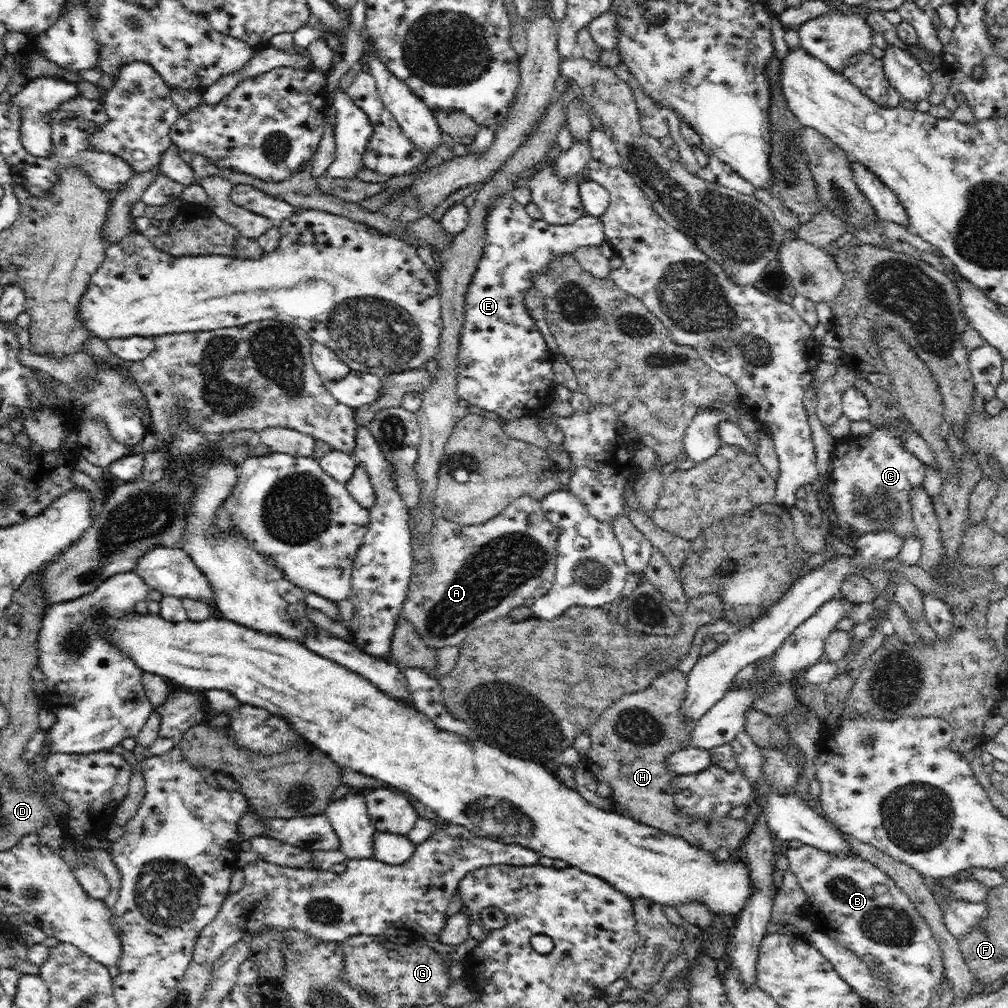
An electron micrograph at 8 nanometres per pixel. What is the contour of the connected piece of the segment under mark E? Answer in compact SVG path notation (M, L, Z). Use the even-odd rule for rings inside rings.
M511 194L498 196L486 214L484 252L465 296L465 317L460 335L458 353L457 392L461 399L485 411L516 420L522 416L541 416L555 399L553 363L554 351L550 350L536 327L536 321L524 305L524 294L534 287L532 278L546 272L554 258L560 254L573 254L581 246L599 246L605 240L602 219L588 214L567 225L548 224L544 219L534 220Z

